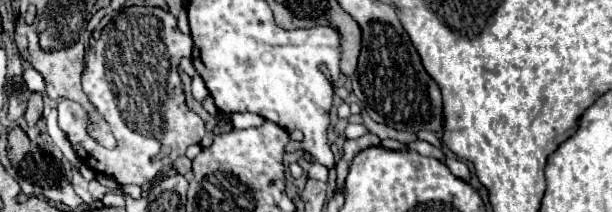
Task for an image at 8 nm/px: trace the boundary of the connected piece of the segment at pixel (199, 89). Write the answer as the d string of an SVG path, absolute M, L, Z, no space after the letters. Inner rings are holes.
M200 75L192 77L192 95L194 95L194 99L196 99L198 103L202 103L202 101L208 97L208 89L204 87L204 81L202 81Z

